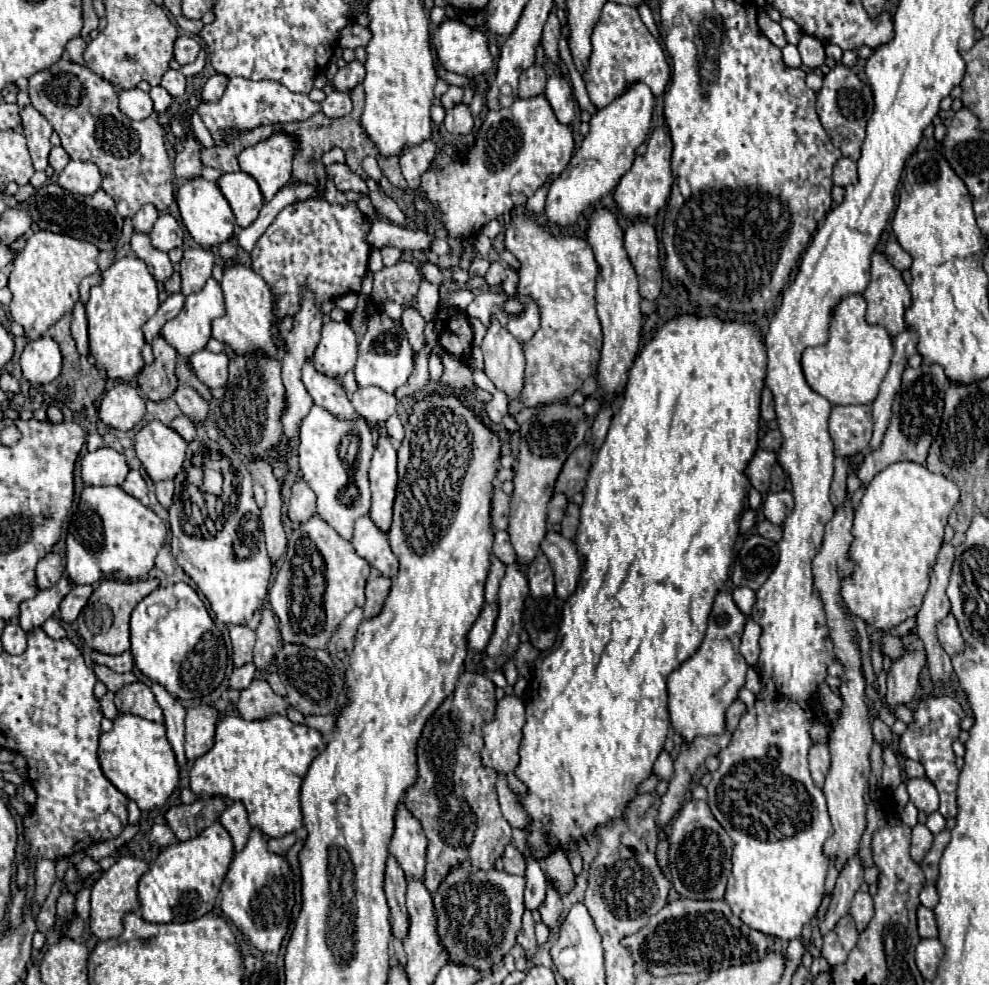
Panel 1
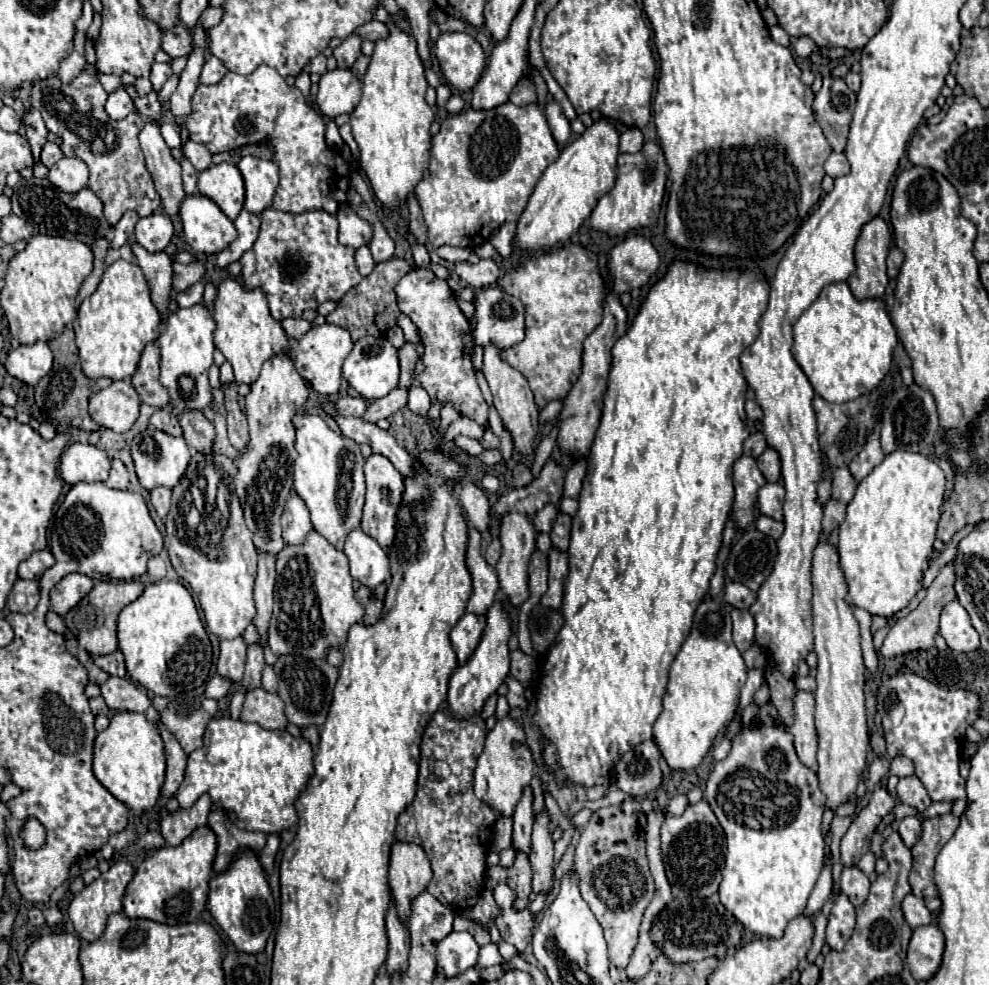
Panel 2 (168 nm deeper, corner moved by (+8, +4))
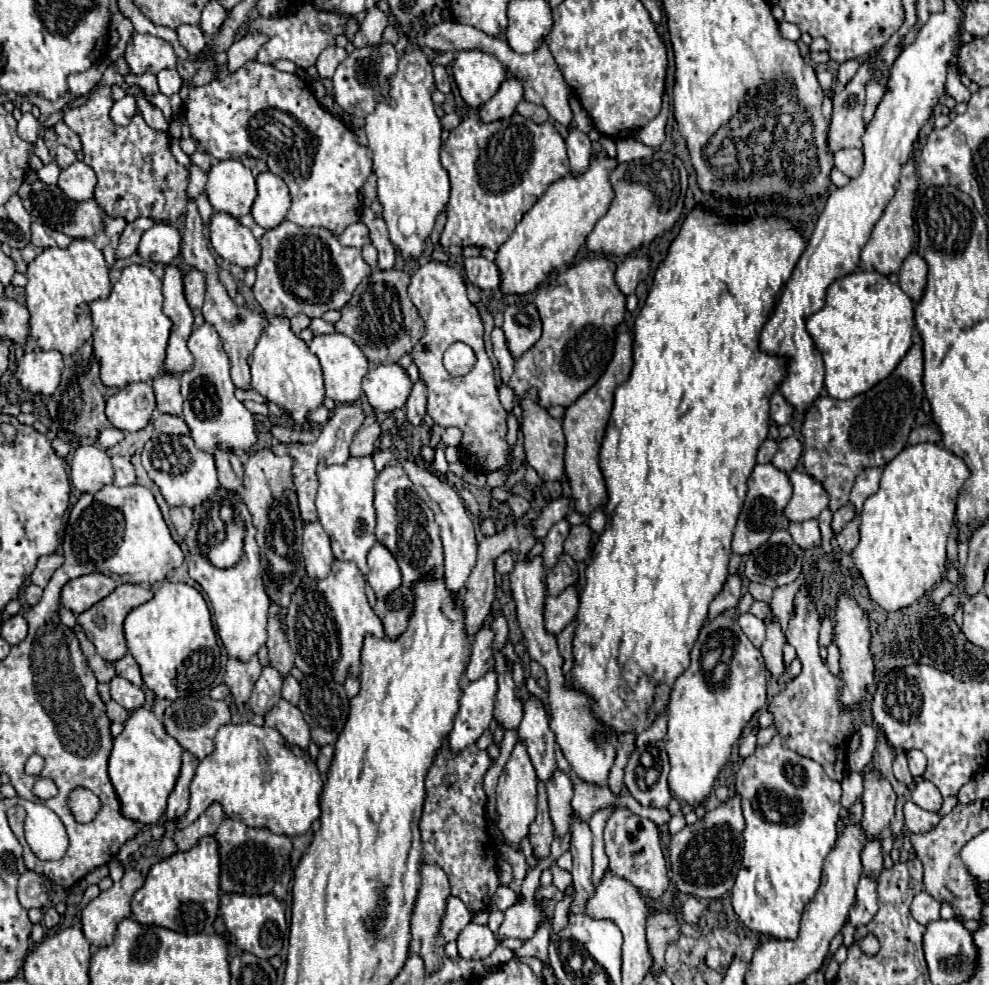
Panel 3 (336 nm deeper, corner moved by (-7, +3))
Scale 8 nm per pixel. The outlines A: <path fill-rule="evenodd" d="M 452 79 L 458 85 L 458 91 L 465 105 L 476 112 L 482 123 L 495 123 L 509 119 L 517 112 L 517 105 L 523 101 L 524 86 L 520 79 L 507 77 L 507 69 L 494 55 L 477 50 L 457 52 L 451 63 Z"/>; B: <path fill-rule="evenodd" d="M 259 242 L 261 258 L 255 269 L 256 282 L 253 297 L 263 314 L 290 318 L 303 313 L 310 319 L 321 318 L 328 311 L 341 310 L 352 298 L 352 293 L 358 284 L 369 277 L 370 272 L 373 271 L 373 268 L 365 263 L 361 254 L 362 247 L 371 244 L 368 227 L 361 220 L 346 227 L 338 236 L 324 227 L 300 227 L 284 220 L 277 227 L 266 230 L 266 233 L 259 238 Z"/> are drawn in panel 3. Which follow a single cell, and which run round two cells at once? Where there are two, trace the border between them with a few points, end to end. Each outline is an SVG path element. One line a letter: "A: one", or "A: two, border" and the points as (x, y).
A: two, border (507, 78), (491, 96), (476, 111)
B: two, border (337, 236), (337, 239), (344, 246), (355, 247), (360, 250)

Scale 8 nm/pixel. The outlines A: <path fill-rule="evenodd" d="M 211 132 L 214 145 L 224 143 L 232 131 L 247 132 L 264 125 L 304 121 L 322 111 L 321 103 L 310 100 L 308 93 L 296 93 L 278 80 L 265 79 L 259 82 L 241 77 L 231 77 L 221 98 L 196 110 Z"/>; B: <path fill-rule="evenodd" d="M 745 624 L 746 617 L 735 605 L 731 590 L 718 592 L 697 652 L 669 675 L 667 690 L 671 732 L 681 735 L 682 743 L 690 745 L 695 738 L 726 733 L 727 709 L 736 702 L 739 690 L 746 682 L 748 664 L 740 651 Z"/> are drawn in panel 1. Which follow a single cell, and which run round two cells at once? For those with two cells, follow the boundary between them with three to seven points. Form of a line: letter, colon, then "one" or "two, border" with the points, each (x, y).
A: one
B: one

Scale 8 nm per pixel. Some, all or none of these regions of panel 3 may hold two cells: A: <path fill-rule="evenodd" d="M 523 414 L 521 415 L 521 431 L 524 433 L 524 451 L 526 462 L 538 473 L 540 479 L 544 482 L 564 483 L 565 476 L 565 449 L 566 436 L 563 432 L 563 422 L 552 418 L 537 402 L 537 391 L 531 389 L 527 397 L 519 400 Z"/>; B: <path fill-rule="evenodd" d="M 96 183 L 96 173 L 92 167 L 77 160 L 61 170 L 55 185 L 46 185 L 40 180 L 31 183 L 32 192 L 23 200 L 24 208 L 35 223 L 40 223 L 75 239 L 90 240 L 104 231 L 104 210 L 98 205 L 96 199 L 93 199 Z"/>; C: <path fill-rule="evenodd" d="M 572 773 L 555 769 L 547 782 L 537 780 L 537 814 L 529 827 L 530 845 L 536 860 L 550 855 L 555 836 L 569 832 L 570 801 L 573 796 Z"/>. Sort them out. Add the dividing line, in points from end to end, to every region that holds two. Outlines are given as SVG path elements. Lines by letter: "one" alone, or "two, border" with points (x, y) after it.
A: one
B: two, border (57, 184), (67, 196), (74, 200), (92, 199)
C: two, border (545, 782), (549, 817), (553, 826), (554, 836)

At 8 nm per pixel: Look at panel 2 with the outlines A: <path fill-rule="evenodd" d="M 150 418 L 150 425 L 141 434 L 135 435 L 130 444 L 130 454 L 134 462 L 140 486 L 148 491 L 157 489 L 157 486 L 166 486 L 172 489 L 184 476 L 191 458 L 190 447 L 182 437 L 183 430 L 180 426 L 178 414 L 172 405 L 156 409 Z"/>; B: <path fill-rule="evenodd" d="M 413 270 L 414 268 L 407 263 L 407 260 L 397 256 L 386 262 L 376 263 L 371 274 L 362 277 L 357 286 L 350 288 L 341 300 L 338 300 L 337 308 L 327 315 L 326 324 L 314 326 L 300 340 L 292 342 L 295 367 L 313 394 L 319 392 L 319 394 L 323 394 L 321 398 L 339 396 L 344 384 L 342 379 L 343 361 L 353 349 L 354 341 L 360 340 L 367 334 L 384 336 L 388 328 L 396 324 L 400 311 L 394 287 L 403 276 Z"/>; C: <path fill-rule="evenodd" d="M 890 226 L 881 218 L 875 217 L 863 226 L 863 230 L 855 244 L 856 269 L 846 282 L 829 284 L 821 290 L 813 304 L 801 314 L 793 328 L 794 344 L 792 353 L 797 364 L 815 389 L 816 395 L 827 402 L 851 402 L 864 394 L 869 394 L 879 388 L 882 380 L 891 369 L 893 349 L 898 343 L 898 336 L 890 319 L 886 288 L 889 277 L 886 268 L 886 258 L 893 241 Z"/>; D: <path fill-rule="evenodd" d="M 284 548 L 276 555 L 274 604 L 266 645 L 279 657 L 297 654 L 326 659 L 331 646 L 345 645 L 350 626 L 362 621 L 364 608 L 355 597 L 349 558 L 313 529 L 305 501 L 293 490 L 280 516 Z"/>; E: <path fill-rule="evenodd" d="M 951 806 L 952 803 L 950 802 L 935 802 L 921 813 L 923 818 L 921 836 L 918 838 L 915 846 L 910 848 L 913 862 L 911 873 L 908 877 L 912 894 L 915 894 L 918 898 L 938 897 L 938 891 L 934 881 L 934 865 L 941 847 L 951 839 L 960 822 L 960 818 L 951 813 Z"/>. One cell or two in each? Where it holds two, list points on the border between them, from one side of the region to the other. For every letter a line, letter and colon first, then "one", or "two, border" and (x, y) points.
A: two, border (150, 425), (166, 433), (181, 437)
B: two, border (327, 323), (344, 327), (353, 341)
C: two, border (846, 280), (848, 288), (857, 299), (875, 297), (884, 299)
D: two, border (312, 528), (307, 533), (305, 539), (299, 544), (284, 543)
E: two, border (950, 813), (942, 813), (922, 821)

